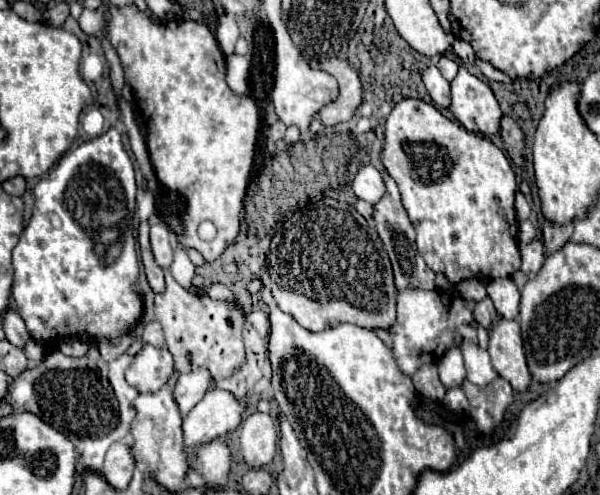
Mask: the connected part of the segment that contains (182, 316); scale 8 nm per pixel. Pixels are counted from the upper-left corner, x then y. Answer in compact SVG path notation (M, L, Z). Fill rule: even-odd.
M170 269L164 271L166 289L154 299L154 313L166 333L168 351L174 355L174 367L178 373L188 373L196 367L206 367L212 379L224 379L232 375L236 367L244 361L242 345L242 323L244 311L238 305L230 309L224 301L190 295L178 281L172 277Z

